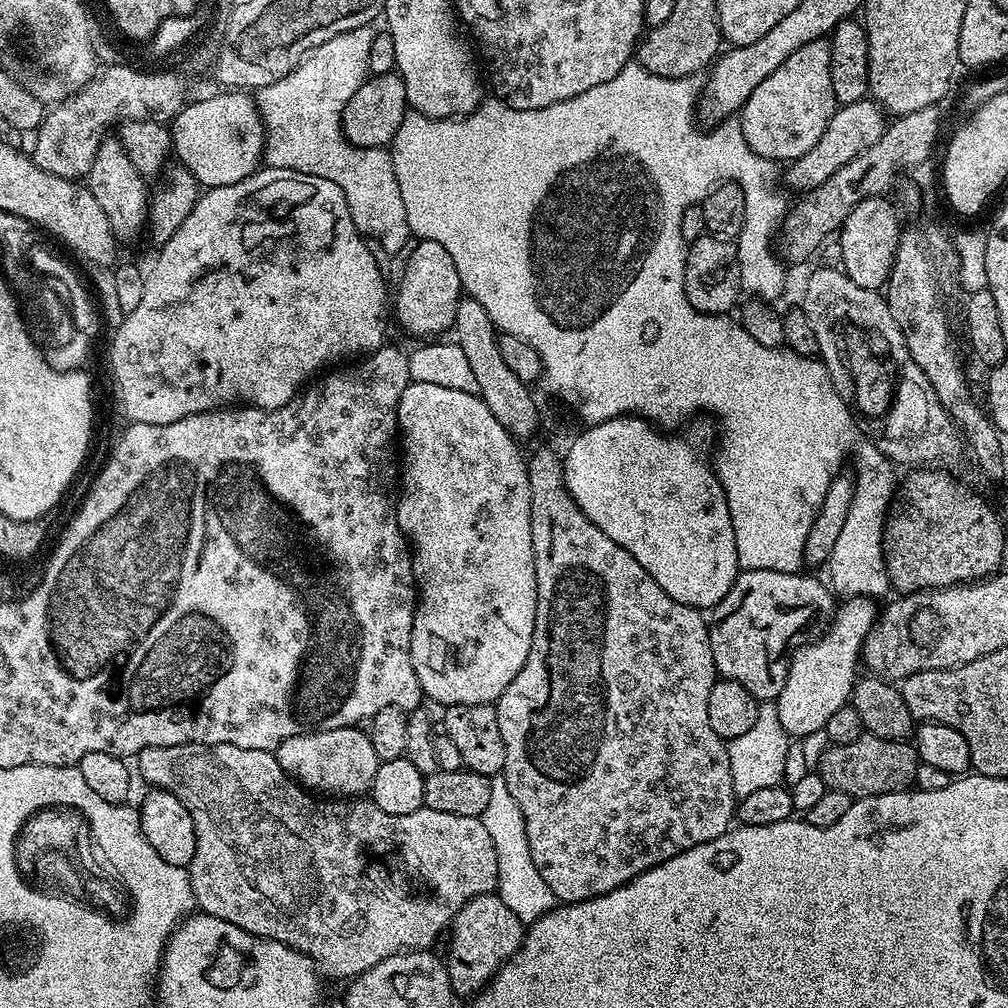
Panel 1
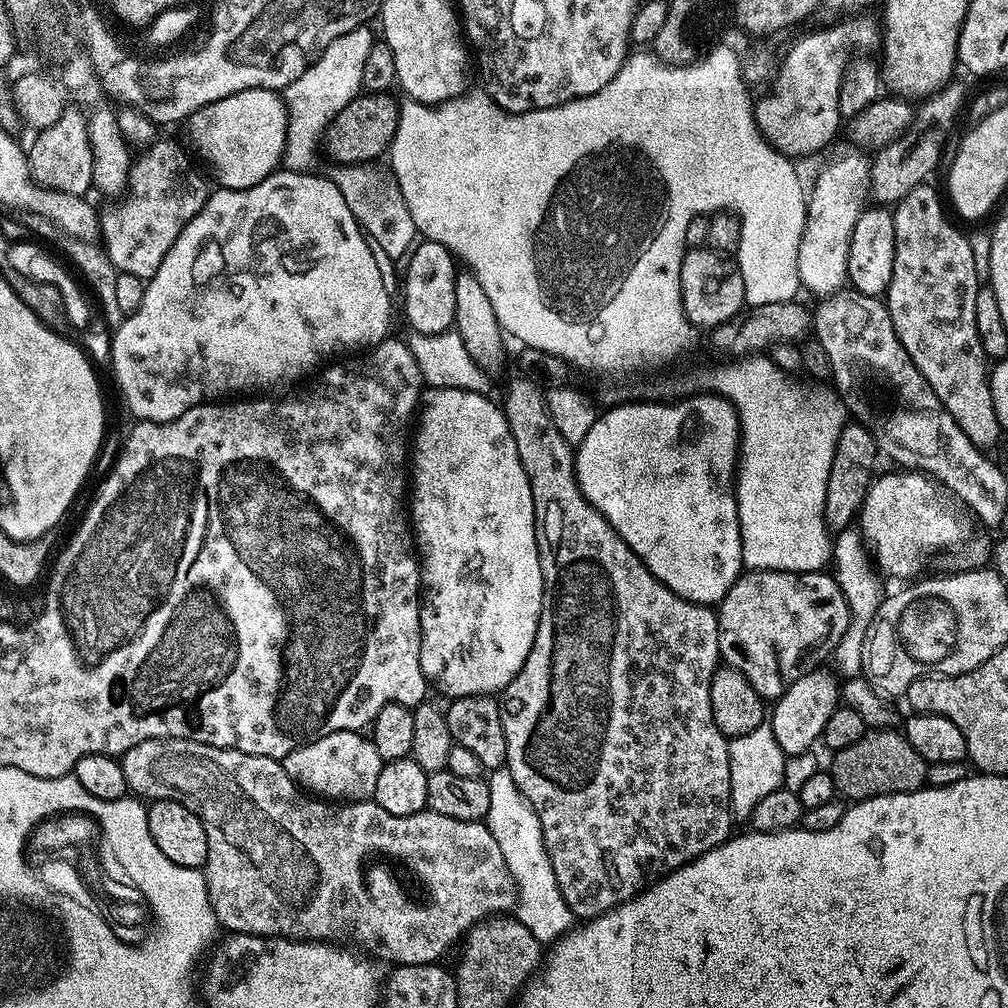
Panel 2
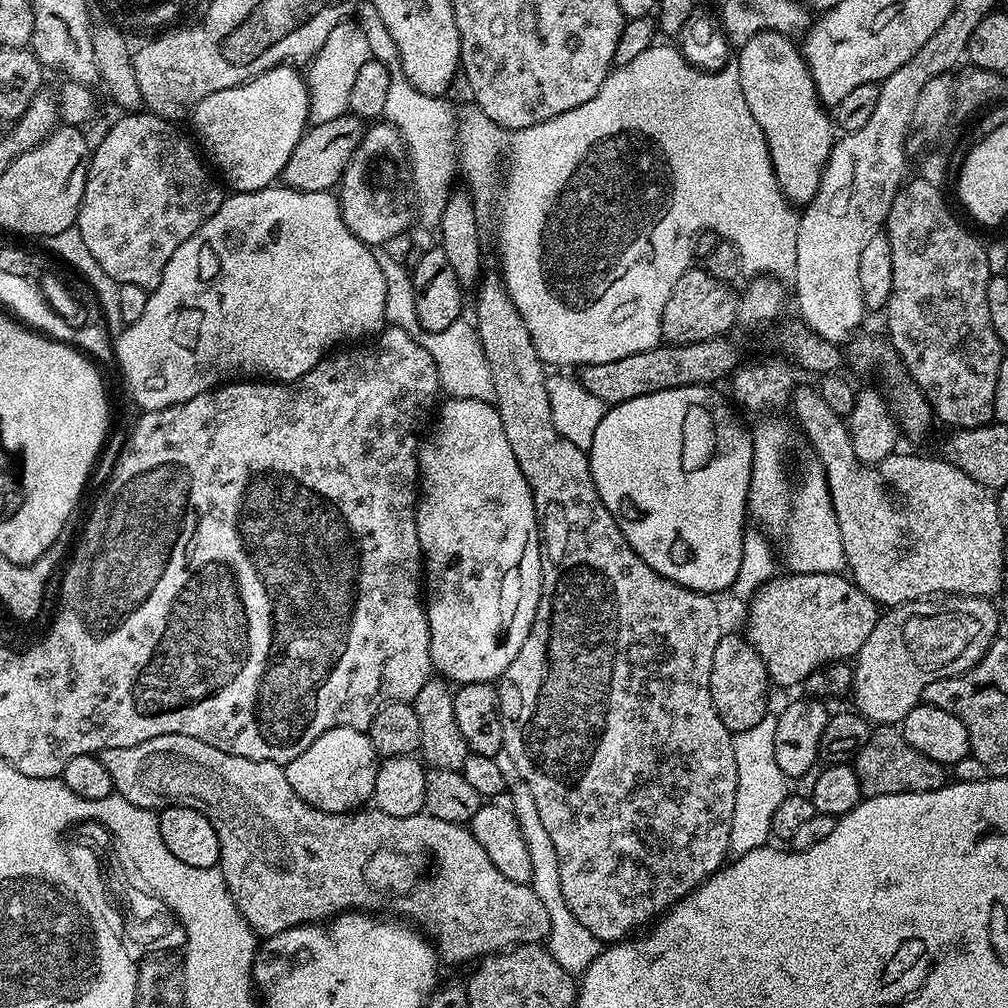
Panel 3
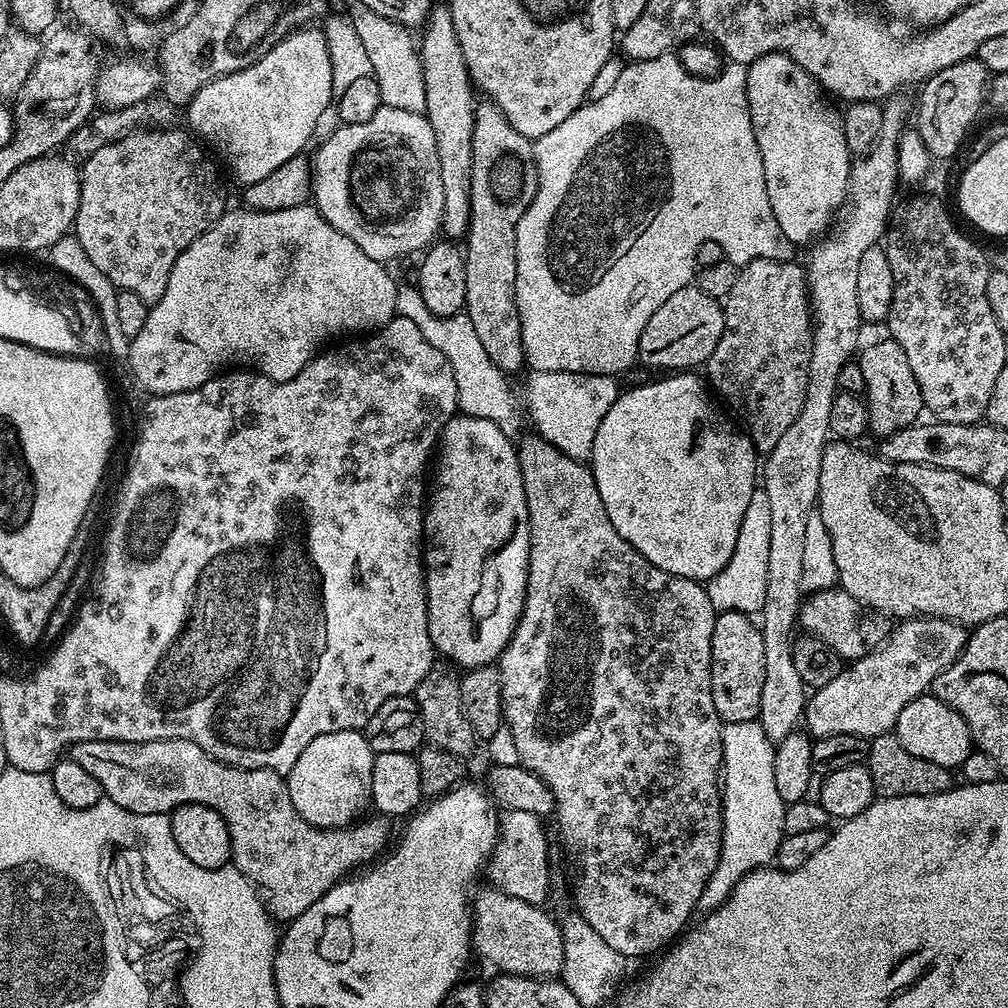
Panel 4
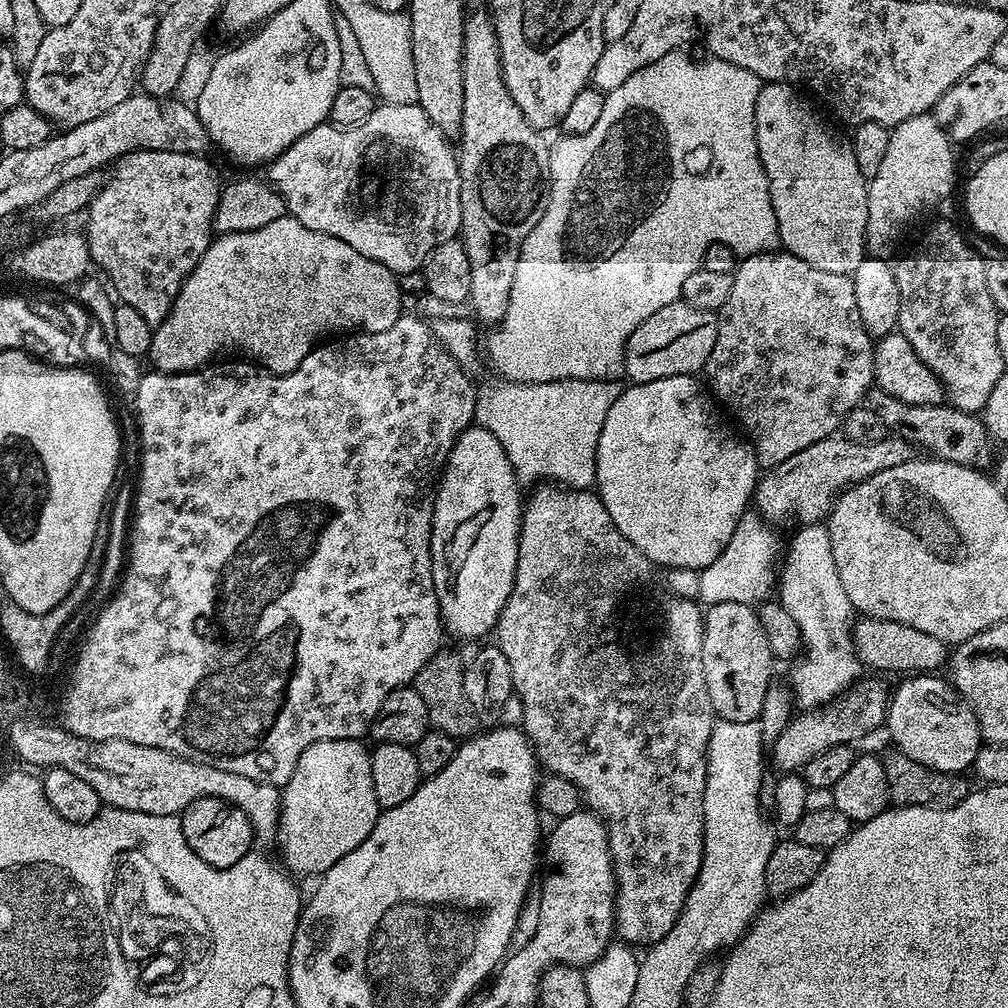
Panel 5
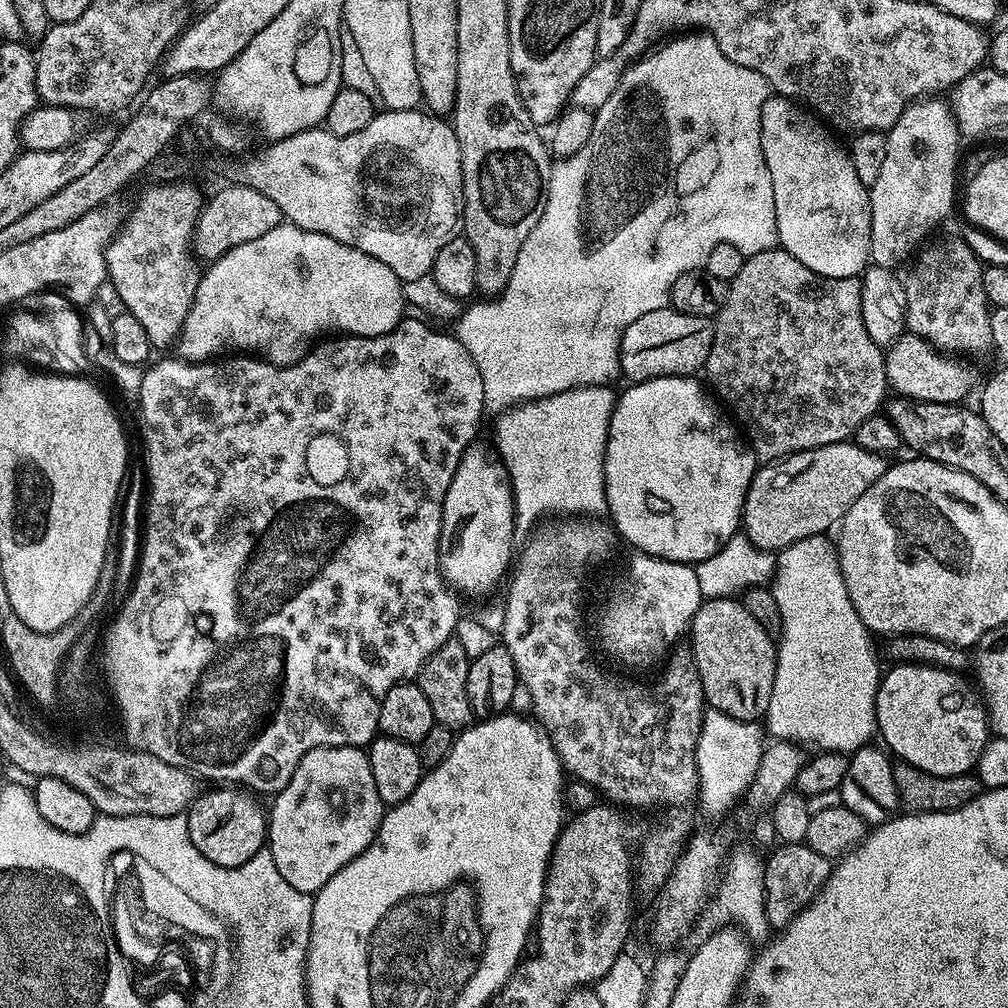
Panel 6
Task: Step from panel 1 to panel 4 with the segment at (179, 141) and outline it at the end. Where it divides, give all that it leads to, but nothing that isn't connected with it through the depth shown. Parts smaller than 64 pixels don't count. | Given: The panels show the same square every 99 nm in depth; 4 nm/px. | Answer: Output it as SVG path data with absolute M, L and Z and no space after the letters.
M305 26L291 32L282 42L275 44L261 60L246 66L241 72L220 76L202 86L202 90L198 90L198 94L194 94L194 98L188 101L186 111L188 120L192 123L191 131L213 153L220 152L221 158L232 167L240 186L247 186L261 178L267 178L274 170L278 170L278 166L282 166L282 162L290 162L290 158L301 155L308 139L315 134L324 111L327 108L329 111L333 100L328 39L319 27Z

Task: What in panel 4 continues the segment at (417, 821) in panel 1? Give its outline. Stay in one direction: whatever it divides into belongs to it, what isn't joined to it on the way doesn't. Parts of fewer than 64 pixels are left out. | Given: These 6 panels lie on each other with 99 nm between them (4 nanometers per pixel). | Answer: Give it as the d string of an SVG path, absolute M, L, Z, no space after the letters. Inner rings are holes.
M91 740L72 745L70 758L98 778L107 799L134 814L168 814L183 804L201 804L210 806L210 810L218 810L230 830L231 863L257 889L272 895L267 897L266 907L276 922L297 920L302 913L310 910L310 906L314 906L314 902L318 902L318 898L322 898L322 894L326 894L326 890L333 888L353 870L371 865L389 847L387 819L364 818L346 828L316 828L303 820L298 810L294 810L287 779L281 773L269 768L235 768L233 764L224 764L206 754L206 750L193 740L151 740L141 744ZM495 886L474 896L472 947L501 973L514 976L556 978L563 970L563 935L559 923L538 904L511 897Z

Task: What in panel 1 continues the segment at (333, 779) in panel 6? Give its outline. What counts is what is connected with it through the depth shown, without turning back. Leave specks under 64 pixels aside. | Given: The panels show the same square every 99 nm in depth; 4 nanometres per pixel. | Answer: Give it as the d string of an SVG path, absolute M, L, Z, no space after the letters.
M356 726L322 730L321 732L303 732L292 738L286 738L286 742L282 742L276 747L274 755L276 761L282 766L282 770L288 773L297 784L311 790L313 793L323 794L328 798L363 797L371 789L374 774L380 763L382 763L374 754L374 746L370 746L367 731Z

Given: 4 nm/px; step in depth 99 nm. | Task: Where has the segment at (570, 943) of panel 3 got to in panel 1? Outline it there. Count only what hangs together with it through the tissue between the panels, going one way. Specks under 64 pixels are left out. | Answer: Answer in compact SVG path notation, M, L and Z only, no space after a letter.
M504 779L492 780L490 802L478 818L486 826L486 834L490 834L490 842L494 842L494 854L498 860L495 891L502 898L502 902L510 906L512 913L521 922L531 922L551 912L557 907L558 901L550 886L542 882L542 874L538 874L538 866L534 866L534 858L530 856L530 842L526 842L526 822L522 818L522 810L518 810L518 802L514 802Z

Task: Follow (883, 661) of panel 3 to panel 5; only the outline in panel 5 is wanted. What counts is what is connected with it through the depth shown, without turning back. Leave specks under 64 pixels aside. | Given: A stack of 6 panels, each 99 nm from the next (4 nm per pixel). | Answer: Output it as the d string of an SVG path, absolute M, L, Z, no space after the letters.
M867 678L861 679L859 682L852 685L847 692L843 693L835 702L814 708L811 710L801 711L798 715L795 715L789 724L779 735L778 739L772 742L772 748L774 748L774 764L780 769L778 771L790 774L793 772L801 771L806 762L810 762L810 758L815 758L817 754L822 754L822 750L830 750L830 746L838 746L839 744L852 744L863 738L867 732L872 732L876 727L885 723L888 715L888 701L890 699L889 689L884 689L883 679L872 678L876 680L867 680Z

